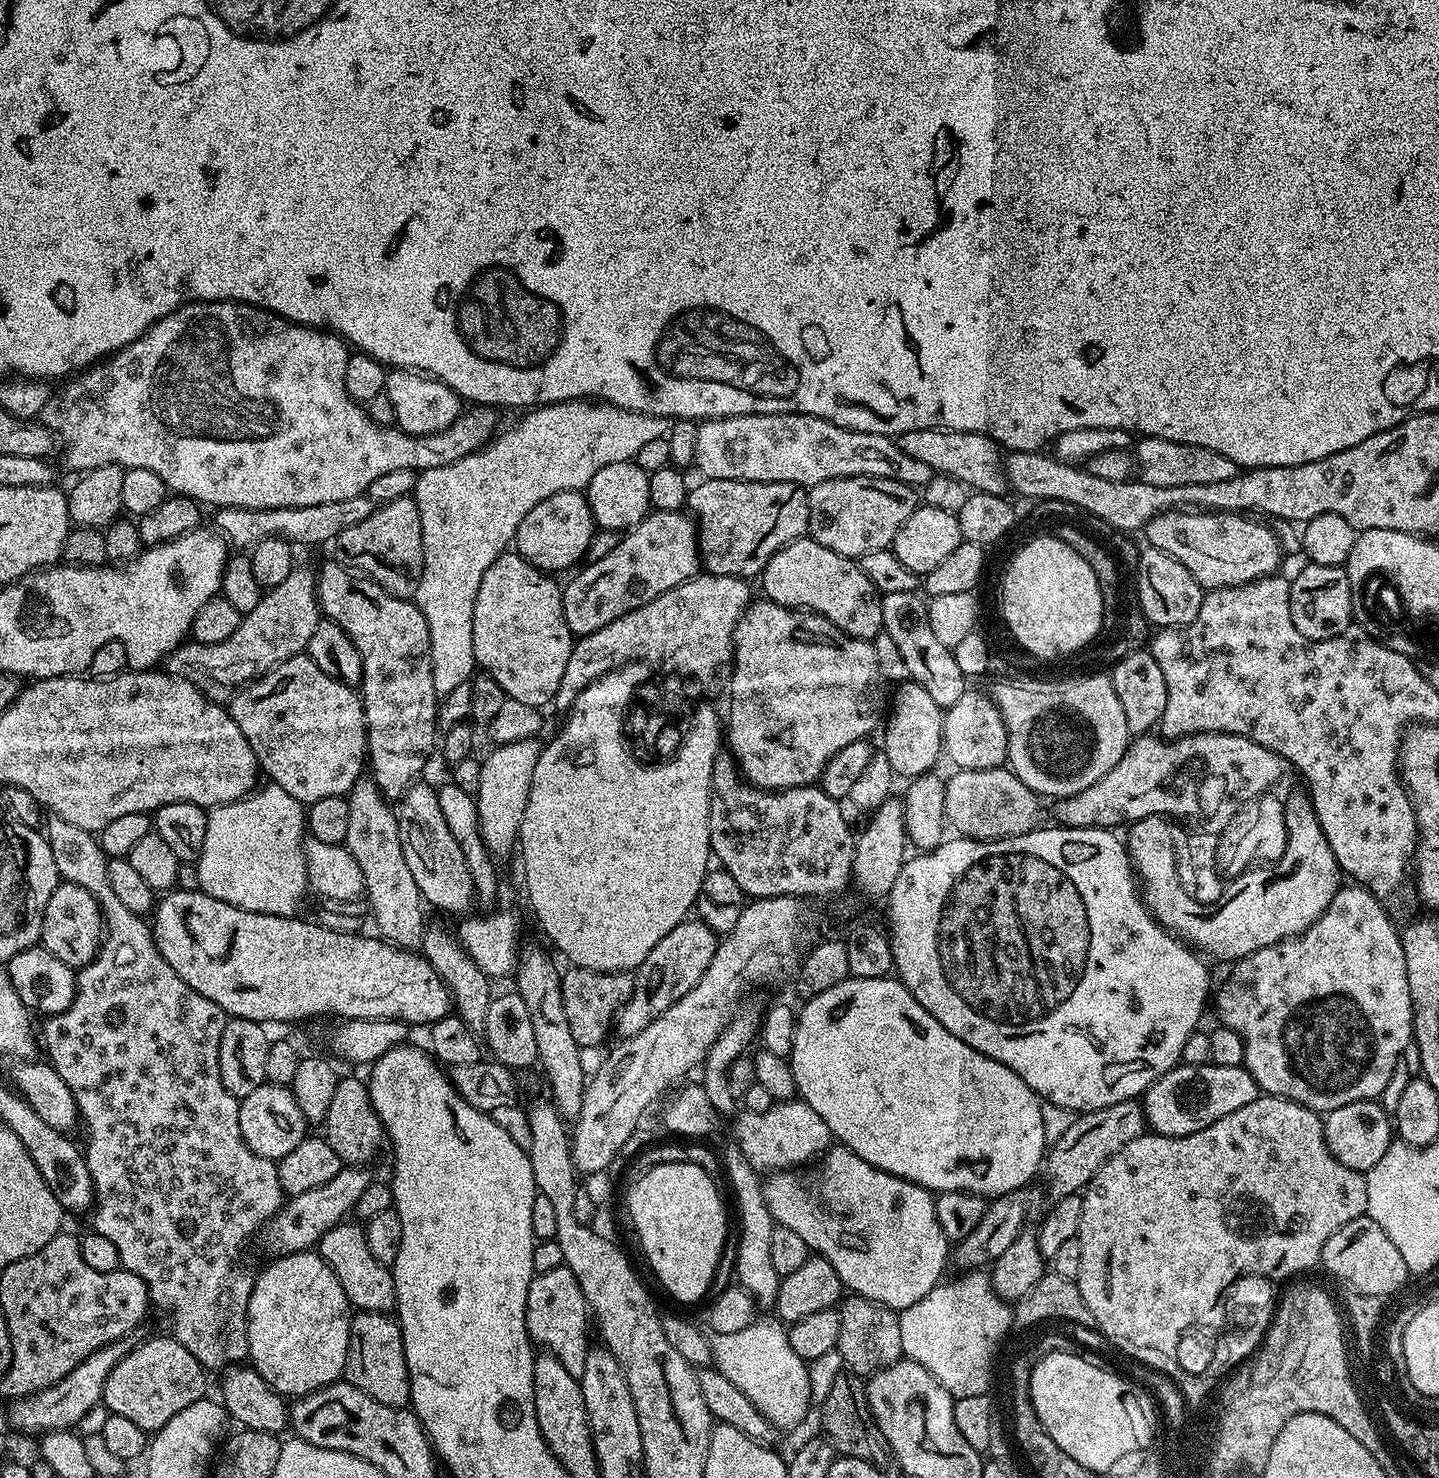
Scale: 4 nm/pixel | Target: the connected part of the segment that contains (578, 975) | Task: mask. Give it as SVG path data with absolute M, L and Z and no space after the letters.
M569 967L560 977L562 1007L570 1022L570 1034L581 1050L600 1044L613 1031L616 1015L623 1010L634 994L636 977L632 972L591 972L585 968Z

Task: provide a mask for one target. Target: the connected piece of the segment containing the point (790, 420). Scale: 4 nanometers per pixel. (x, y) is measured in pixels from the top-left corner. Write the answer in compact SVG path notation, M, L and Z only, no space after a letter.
M775 412L742 414L706 420L696 432L696 468L701 477L750 482L794 482L811 486L834 478L874 476L894 478L913 486L931 482L930 466L917 462L900 449L891 436L846 430L810 414Z

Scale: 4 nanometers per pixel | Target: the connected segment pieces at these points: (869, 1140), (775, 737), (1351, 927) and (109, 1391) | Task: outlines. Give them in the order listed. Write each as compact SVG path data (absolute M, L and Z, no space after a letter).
M849 976L847 980L838 982L838 986L830 986L830 990L822 990L814 998L804 1000L796 1017L796 1030L794 1032L794 1046L790 1063L796 1083L796 1091L799 1099L826 1122L833 1137L843 1147L849 1148L858 1158L870 1162L883 1172L894 1174L903 1180L909 1180L911 1184L917 1184L927 1188L933 1194L942 1192L971 1192L973 1196L995 1198L1007 1192L1019 1192L1032 1180L1036 1171L1041 1171L1046 1160L1046 1141L1042 1130L1042 1101L1036 1093L1014 1074L1002 1062L994 1062L994 1058L986 1058L986 1054L978 1054L962 1038L954 1038L938 1018L934 1018L921 1004L906 990L899 979L883 976L882 978L858 978Z
M767 598L757 599L749 604L742 618L736 624L736 633L732 639L732 671L730 673L730 689L732 688L732 705L726 712L726 744L730 749L730 755L736 761L741 776L753 784L755 788L767 788L779 790L781 788L800 788L803 784L815 785L820 779L822 770L842 746L850 746L850 742L858 742L871 737L872 731L879 729L882 717L886 712L886 694L884 687L886 681L883 674L878 670L878 654L874 654L874 646L870 640L859 640L853 636L847 636L834 622L817 612L805 612L803 608L787 608L778 606L773 600Z
M1342 886L1334 894L1330 906L1304 932L1292 936L1289 940L1278 942L1273 947L1263 948L1254 954L1237 960L1231 965L1232 973L1224 980L1224 985L1214 992L1214 1008L1220 1015L1219 1023L1225 1028L1234 1030L1244 1043L1243 1067L1258 1082L1261 1093L1269 1096L1281 1096L1287 1100L1298 1102L1302 1106L1314 1109L1315 1112L1327 1114L1338 1110L1338 1106L1346 1106L1359 1100L1374 1100L1383 1096L1386 1084L1394 1072L1395 1062L1401 1054L1409 1051L1413 1043L1412 1035L1412 999L1410 998L1410 982L1406 974L1406 958L1404 944L1400 940L1398 928L1392 925L1383 903L1377 900L1363 886Z
M171 1335L156 1336L137 1348L136 1345L129 1347L122 1362L118 1362L114 1370L110 1370L110 1378L106 1378L102 1404L103 1407L108 1407L107 1411L111 1415L126 1418L129 1422L142 1426L144 1432L155 1434L159 1428L166 1426L166 1422L170 1422L170 1418L174 1418L174 1414L186 1410L186 1406L194 1406L194 1402L205 1399L208 1376L209 1373L198 1362L198 1358L194 1358L194 1354L186 1350L186 1346L172 1339Z

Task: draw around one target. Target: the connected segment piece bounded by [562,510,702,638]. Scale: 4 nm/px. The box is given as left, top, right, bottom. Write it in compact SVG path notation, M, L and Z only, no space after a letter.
M684 510L653 511L641 524L624 532L606 558L585 563L575 573L577 576L563 585L566 626L576 638L594 634L614 618L622 618L622 614L630 614L630 610L638 610L638 606L646 606L666 590L691 580L701 568L695 519Z

